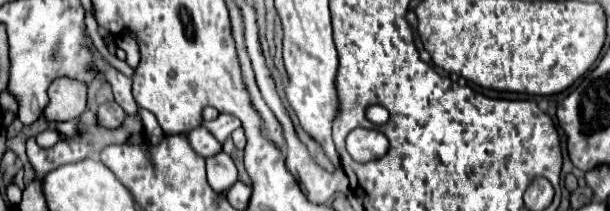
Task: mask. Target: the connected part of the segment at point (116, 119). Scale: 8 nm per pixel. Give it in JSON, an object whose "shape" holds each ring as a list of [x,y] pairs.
{"shape":[[[104,103],[100,107],[96,107],[96,123],[100,127],[106,127],[106,129],[116,129],[122,125],[124,121],[124,111],[118,103]]]}

